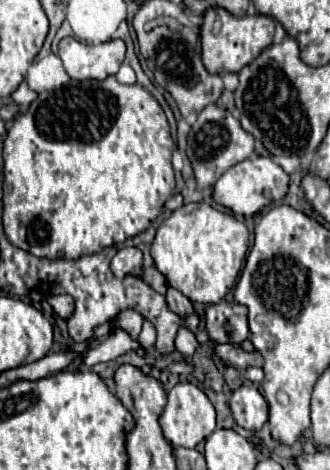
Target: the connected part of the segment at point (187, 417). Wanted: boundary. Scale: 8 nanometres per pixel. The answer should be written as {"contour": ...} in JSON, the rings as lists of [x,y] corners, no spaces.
{"contour":[[[179,382],[169,390],[169,400],[165,404],[163,414],[159,416],[159,424],[163,428],[165,438],[173,446],[183,446],[183,448],[195,448],[201,440],[205,440],[213,430],[215,430],[215,408],[207,394],[199,390],[191,382]]]}

